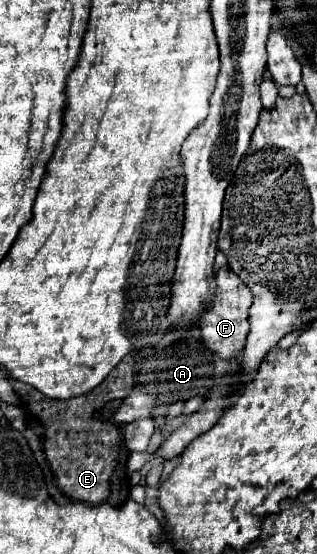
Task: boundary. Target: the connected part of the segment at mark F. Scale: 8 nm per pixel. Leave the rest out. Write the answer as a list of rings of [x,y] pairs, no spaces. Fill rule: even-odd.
[[[227,267],[217,271],[215,279],[217,279],[215,301],[207,311],[203,311],[203,315],[199,319],[201,337],[203,337],[205,345],[213,353],[217,353],[221,359],[233,359],[243,351],[245,339],[247,339],[247,333],[249,333],[247,311],[251,307],[251,291],[249,291],[249,287],[245,287],[245,283],[233,271],[227,271]]]

